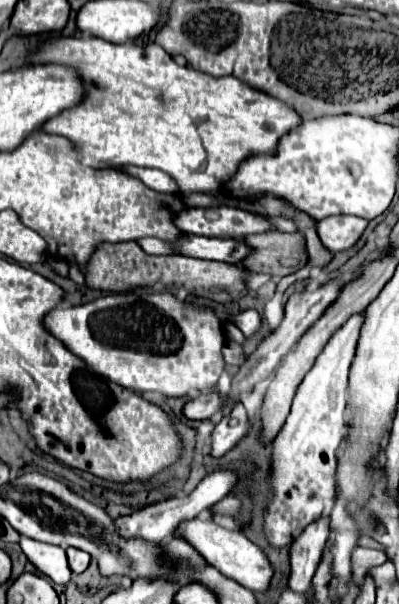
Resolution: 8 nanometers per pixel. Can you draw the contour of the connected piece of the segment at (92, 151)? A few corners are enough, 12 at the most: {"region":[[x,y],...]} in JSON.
{"region":[[51,37],[93,83],[41,127],[81,163],[217,191],[301,123],[157,43]]}

